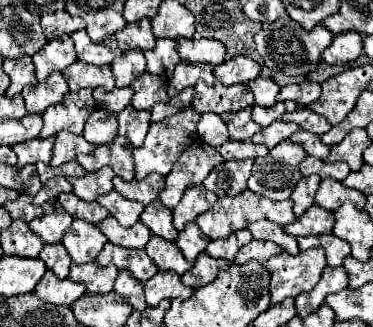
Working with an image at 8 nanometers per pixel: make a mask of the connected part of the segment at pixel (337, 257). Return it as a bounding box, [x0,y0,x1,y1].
[298,235,350,267]

